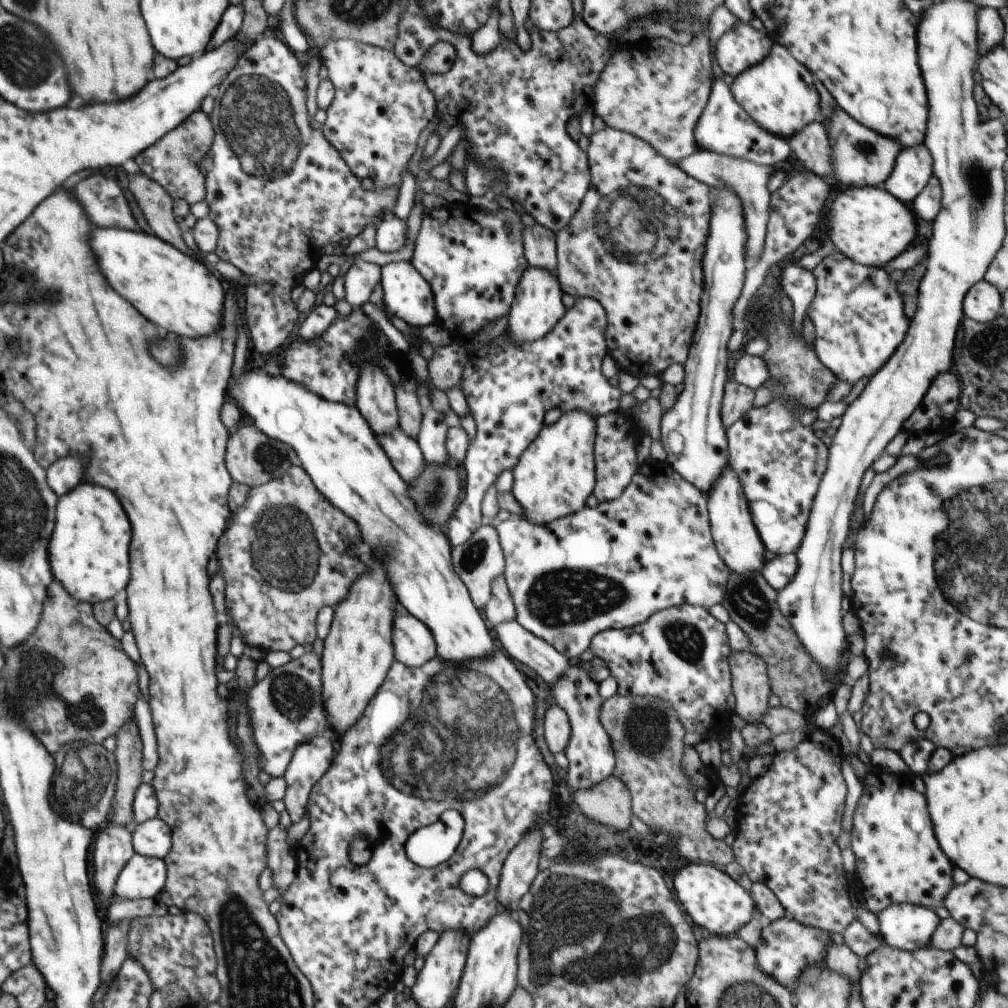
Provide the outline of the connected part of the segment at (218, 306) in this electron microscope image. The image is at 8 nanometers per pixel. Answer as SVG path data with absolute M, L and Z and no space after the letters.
M110 228L110 230L94 230L94 250L98 250L98 258L102 258L102 270L110 274L110 282L150 318L156 326L162 330L174 332L178 336L190 336L190 338L208 337L219 330L222 318L225 316L224 290L222 282L210 272L210 266L204 266L202 262L186 256L182 250L167 243L165 239L157 238L143 231L127 231L124 229Z

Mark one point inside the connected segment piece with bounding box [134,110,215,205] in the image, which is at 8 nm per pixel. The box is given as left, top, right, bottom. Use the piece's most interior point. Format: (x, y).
(174, 161)

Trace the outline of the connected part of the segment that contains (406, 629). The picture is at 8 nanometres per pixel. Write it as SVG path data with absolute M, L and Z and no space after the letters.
M413 614L395 616L393 622L393 653L407 667L419 667L437 654L437 644L430 629Z

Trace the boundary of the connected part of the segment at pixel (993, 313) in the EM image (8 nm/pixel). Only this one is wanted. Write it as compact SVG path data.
M982 279L966 293L963 311L966 317L979 323L992 322L998 317L1002 306L1002 295L993 284Z

